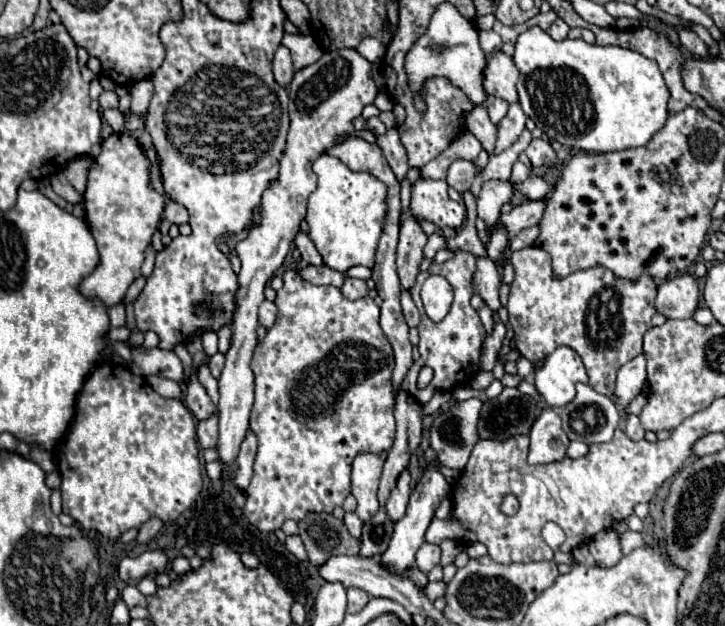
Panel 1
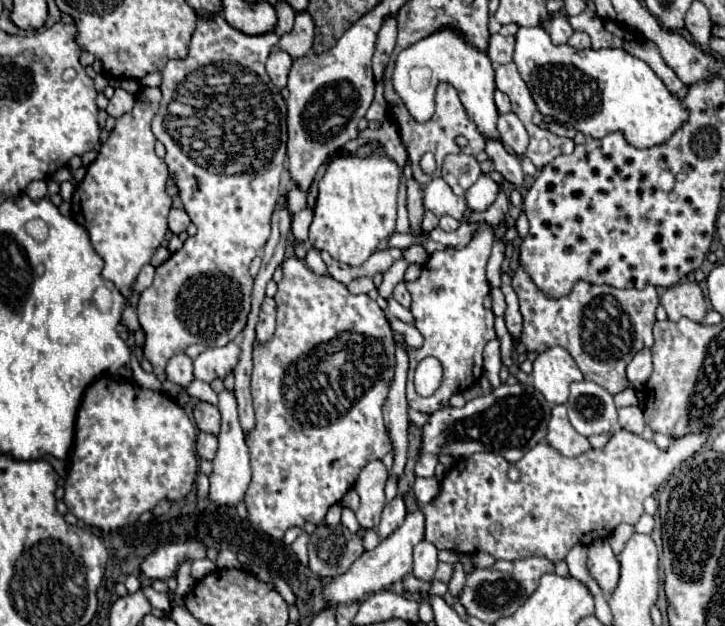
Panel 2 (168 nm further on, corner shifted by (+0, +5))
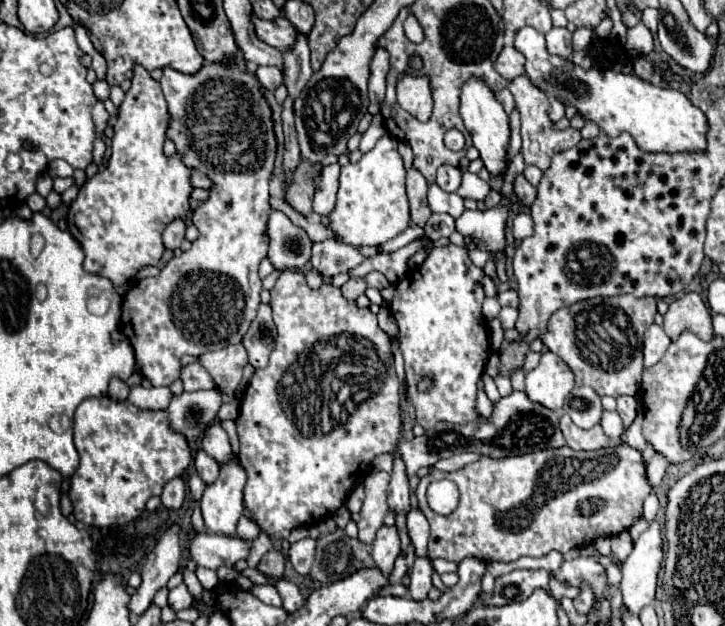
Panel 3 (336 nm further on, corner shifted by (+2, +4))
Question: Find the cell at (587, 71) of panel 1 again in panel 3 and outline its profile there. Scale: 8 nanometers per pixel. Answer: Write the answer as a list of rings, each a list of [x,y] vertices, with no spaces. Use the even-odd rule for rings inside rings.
[[[526,26],[516,32],[516,50],[524,54],[526,76],[548,98],[574,106],[584,120],[598,124],[602,132],[616,138],[620,132],[628,132],[640,150],[644,152],[698,152],[706,148],[706,116],[692,106],[692,102],[680,90],[660,88],[636,74],[616,72],[612,68],[592,66],[584,70],[572,60],[552,56],[546,50],[544,36]]]

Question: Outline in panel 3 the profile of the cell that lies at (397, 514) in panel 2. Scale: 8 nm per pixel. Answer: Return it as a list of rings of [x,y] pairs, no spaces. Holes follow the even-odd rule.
[[[382,526],[376,534],[376,540],[372,544],[372,558],[376,566],[388,574],[390,566],[394,566],[394,558],[400,554],[400,538],[396,526]]]

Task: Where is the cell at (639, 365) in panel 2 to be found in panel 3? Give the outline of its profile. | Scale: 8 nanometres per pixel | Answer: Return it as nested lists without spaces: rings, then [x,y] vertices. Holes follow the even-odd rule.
[[[652,324],[644,340],[644,368],[654,366],[668,350],[668,346],[670,346],[670,338],[666,336],[666,332],[658,324]]]

